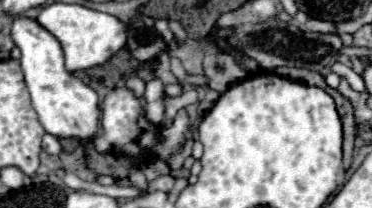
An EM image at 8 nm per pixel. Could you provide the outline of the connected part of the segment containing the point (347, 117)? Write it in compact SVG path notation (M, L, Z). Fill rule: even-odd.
M325 88L337 104L337 112L343 122L343 168L351 166L351 156L353 156L353 146L355 146L355 116L353 116L353 106L351 102L339 94L335 88Z

